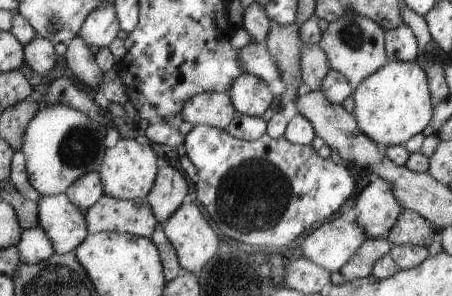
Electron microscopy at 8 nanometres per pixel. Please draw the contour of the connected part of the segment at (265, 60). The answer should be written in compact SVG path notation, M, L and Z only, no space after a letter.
M251 43L240 50L241 59L239 63L243 65L243 72L249 73L263 79L269 85L271 93L277 97L283 93L285 85L281 81L281 73L279 67L275 63L275 59L269 53L266 43L259 45L259 43Z

